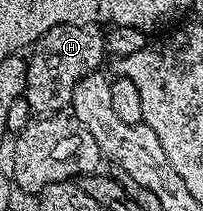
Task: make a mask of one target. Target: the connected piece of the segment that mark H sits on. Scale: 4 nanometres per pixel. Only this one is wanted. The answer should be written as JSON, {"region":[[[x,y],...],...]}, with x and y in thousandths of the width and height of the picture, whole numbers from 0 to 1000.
{"region":[[[320,109],[236,137],[172,194],[163,223],[143,227],[128,280],[128,441],[123,464],[172,550],[300,545],[330,521],[355,479],[355,441],[374,403],[419,365],[458,355],[488,332],[502,275],[527,275],[522,171],[507,133],[473,109]]]}

